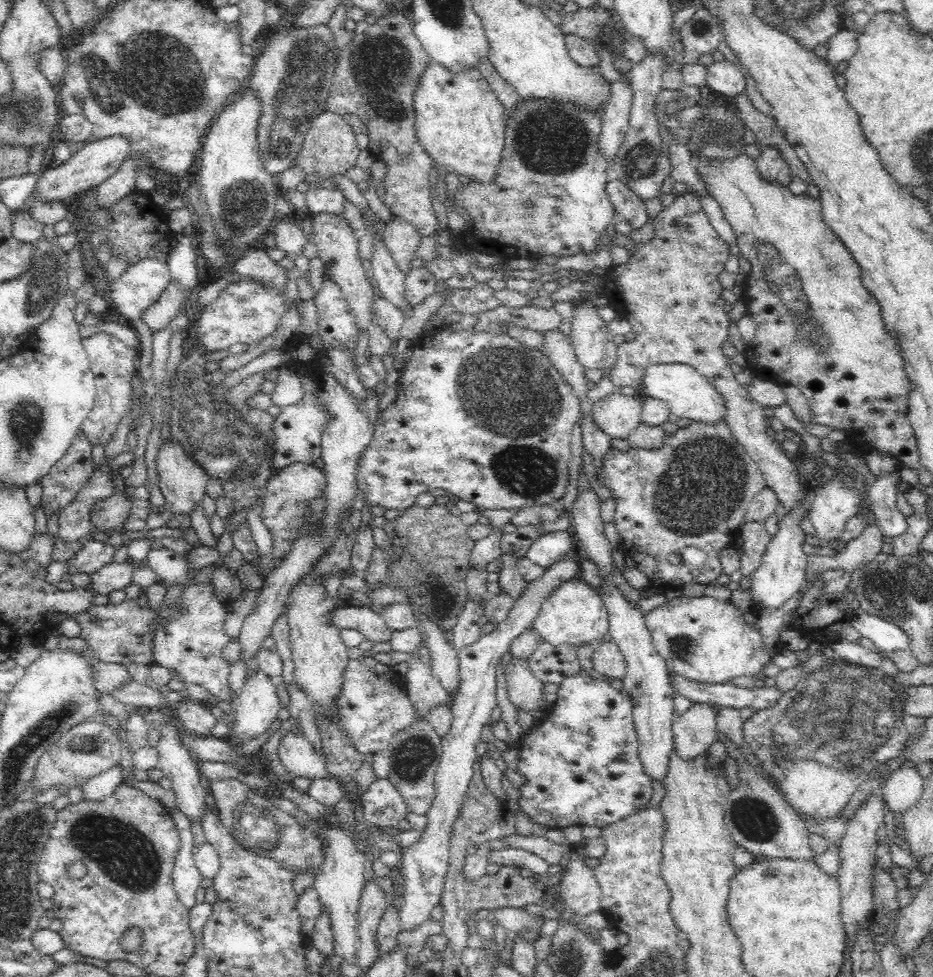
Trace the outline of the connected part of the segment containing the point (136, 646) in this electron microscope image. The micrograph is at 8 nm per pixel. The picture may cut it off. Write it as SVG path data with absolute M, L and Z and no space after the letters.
M127 600L118 606L92 605L88 610L69 614L78 622L83 638L93 650L95 660L112 664L130 664L138 662L150 666L150 652L153 648L155 635L150 632L150 622L156 622L156 614L146 605L146 610L140 610L134 600Z

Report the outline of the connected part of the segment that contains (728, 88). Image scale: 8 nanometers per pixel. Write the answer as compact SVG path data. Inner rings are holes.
M712 61L707 65L706 89L724 94L724 96L738 96L746 93L746 74L737 66L728 62Z

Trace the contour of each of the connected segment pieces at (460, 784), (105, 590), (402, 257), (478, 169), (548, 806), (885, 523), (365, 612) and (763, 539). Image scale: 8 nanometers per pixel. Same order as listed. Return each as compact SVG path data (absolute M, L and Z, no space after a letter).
M575 554L566 555L561 561L545 569L545 573L537 580L527 583L523 595L513 604L508 616L495 626L489 635L481 636L474 644L458 650L458 688L453 691L453 698L450 702L453 719L450 730L441 740L442 755L436 774L436 796L431 808L426 814L427 824L424 831L420 832L419 839L404 848L401 852L401 860L394 874L402 875L404 880L403 906L398 908L399 923L402 931L411 933L420 925L423 925L431 918L431 910L441 902L441 895L445 884L445 877L449 867L449 846L451 838L451 827L459 817L460 806L465 800L466 791L473 776L473 764L476 763L477 752L480 748L480 732L482 726L489 722L492 710L496 708L496 668L502 656L509 652L509 646L524 631L532 629L534 619L538 616L541 604L549 596L550 590L560 586L562 580L570 581L578 579L578 561Z
M108 562L90 574L91 586L98 594L108 595L114 590L124 590L132 584L133 574L140 563Z
M394 217L386 225L383 243L390 251L396 267L406 276L412 270L412 262L416 258L421 236L416 227L405 223L400 217Z
M430 62L424 73L418 77L417 92L413 96L416 109L415 135L424 151L431 157L435 166L440 166L446 174L457 177L465 176L470 180L479 180L488 183L493 179L500 164L502 151L505 147L506 112L494 91L479 70L448 70L442 65Z
M583 671L563 680L557 699L546 710L542 722L534 726L532 734L522 738L519 748L518 774L522 774L524 785L518 804L526 817L546 829L569 826L604 829L643 810L652 797L653 784L639 763L632 701L598 675Z
M899 473L877 476L876 482L867 487L864 504L874 516L875 524L882 531L884 537L891 539L904 536L908 523L906 517L896 507L896 480Z
M342 606L331 612L330 624L337 629L359 630L372 642L388 642L391 630L381 614L374 613L366 606Z
M756 521L745 522L741 526L739 538L742 539L744 554L741 555L737 571L742 577L751 578L760 566L765 549L771 539L764 529L764 523Z

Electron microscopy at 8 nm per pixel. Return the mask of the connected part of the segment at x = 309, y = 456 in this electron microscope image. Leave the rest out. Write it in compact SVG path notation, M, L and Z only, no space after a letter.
M292 358L286 360L286 366L292 367L294 371L300 375L300 382L302 389L304 389L304 396L297 404L286 406L281 409L280 414L274 417L274 447L275 452L272 452L272 464L276 469L284 468L292 463L304 463L314 465L318 458L321 458L321 442L322 433L329 425L329 422L334 419L328 405L320 403L318 393L316 393L315 386L321 379L321 374L324 373L321 361L312 360L312 362L298 362Z

